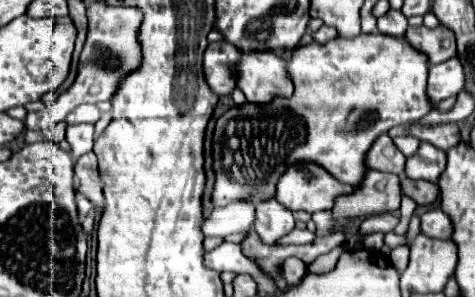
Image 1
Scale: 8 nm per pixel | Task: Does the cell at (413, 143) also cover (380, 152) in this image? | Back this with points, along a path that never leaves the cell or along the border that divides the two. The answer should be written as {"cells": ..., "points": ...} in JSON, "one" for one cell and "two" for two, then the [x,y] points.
{"cells":"two","points":[[393,139],[394,144],[396,144],[397,146],[397,149],[400,149],[400,152],[404,154],[404,156],[407,159]]}

